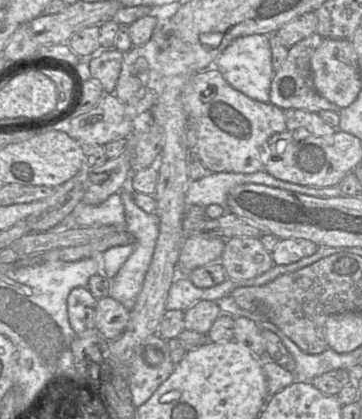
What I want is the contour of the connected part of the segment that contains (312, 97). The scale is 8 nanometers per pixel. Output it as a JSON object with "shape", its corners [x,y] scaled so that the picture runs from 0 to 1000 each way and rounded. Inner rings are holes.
{"shape":[[[870,79],[856,88],[807,110],[796,122],[796,134],[779,158],[754,181],[746,210],[746,246],[782,265],[796,260],[845,263],[881,270],[884,265],[912,265],[936,270],[942,260],[925,248],[898,236],[873,212],[859,167],[859,136],[867,122],[890,103],[892,88]]]}

